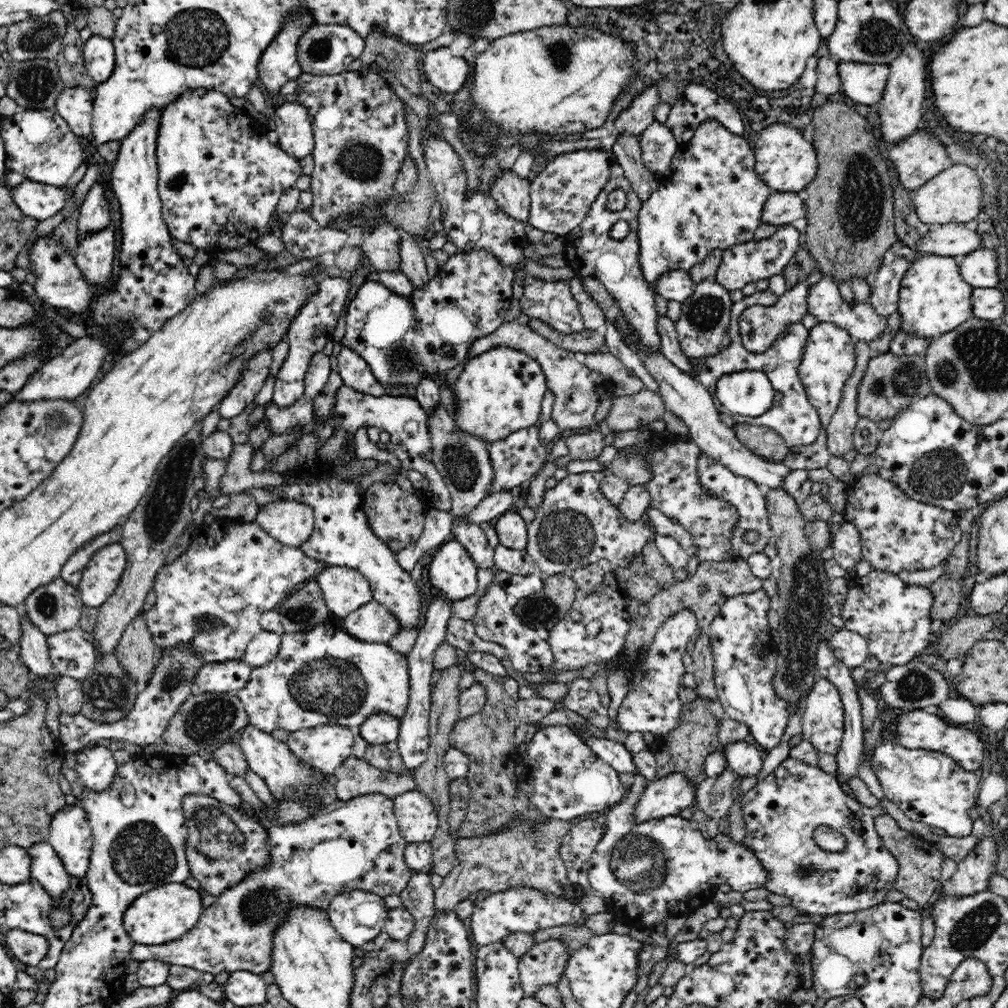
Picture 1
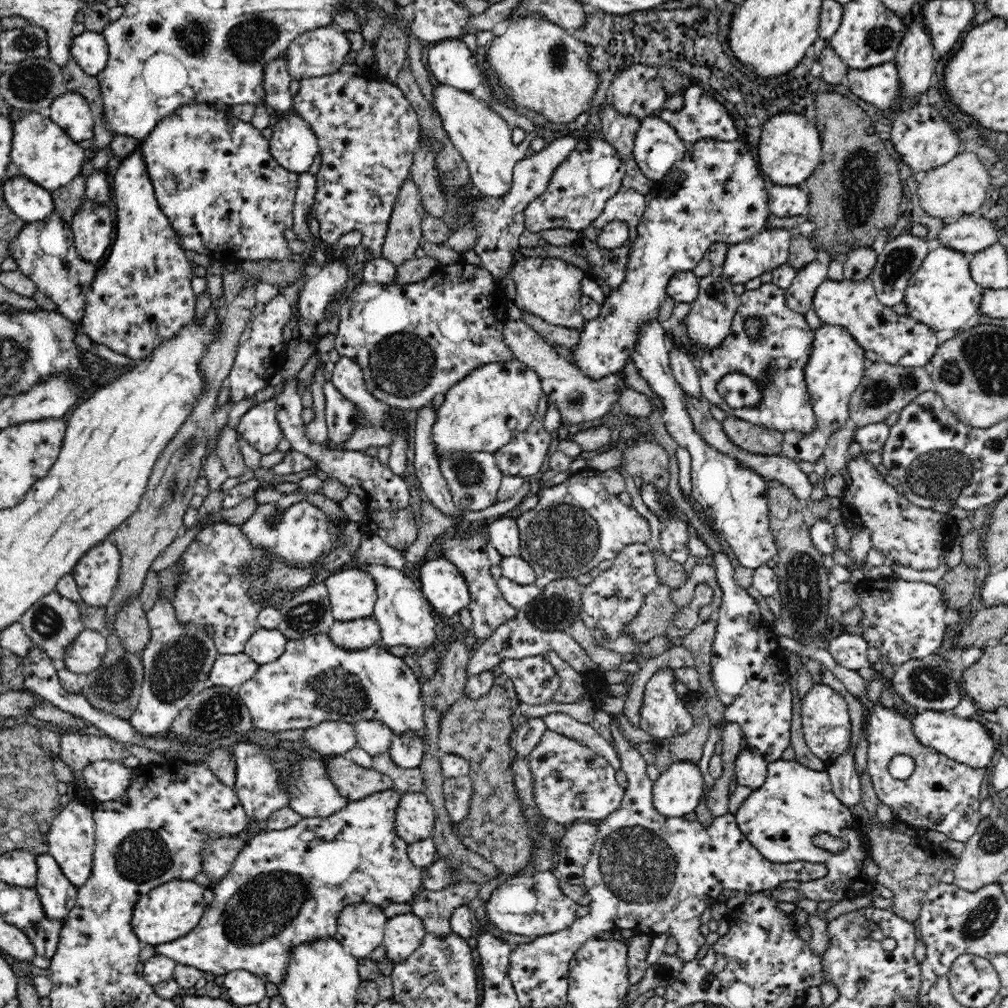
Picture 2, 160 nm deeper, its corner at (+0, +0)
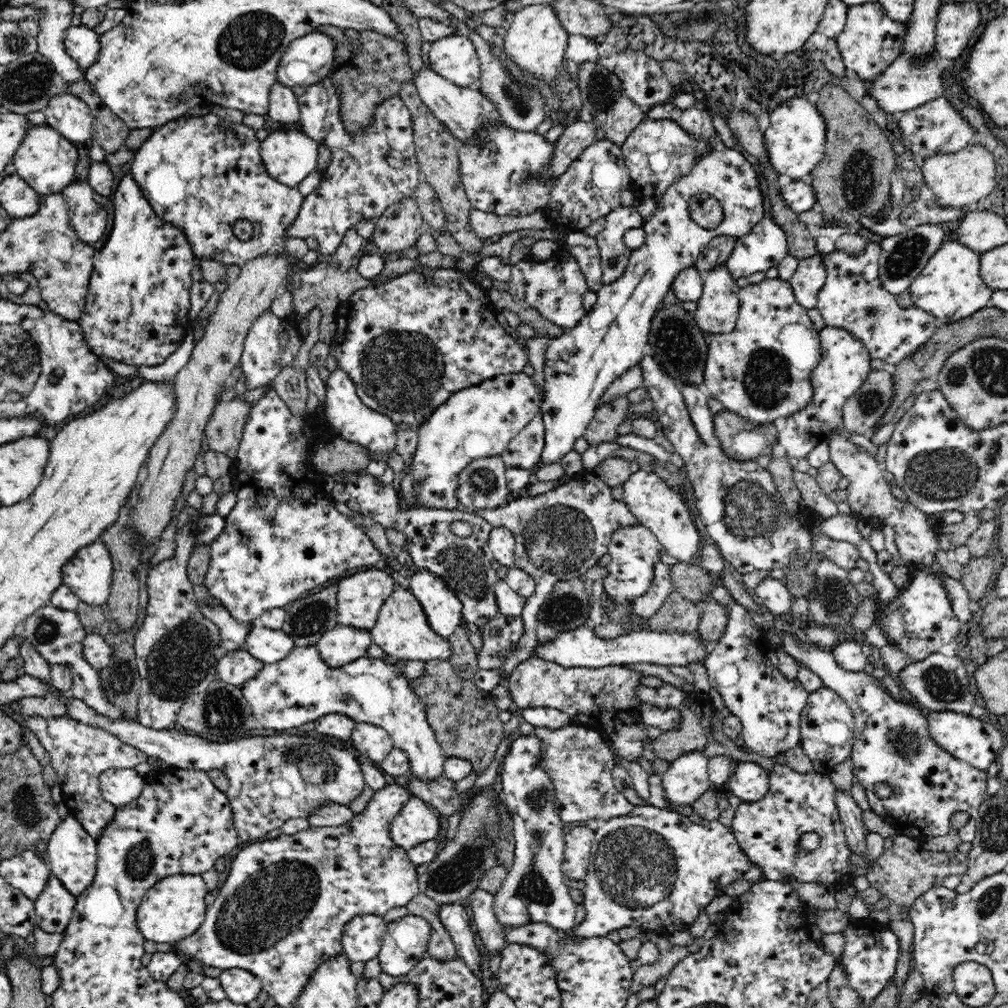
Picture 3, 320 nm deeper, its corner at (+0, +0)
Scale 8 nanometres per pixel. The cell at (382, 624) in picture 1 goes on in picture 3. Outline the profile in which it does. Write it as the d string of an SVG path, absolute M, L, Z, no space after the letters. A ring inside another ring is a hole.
M338 625L322 635L315 648L328 667L340 668L358 658L366 657L371 644L370 631Z

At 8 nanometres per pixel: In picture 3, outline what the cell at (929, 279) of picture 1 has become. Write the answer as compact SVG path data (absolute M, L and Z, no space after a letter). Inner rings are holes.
M951 237L945 240L941 247L928 259L927 266L923 272L917 278L914 278L912 285L910 285L909 291L914 305L935 316L939 323L954 322L974 314L981 308L990 306L994 290L986 285L982 279L979 256L980 253Z

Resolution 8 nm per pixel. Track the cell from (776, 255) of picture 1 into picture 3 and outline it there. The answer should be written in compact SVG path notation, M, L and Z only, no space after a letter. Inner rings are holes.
M766 215L748 234L737 239L725 266L736 280L777 268L788 254L786 233Z

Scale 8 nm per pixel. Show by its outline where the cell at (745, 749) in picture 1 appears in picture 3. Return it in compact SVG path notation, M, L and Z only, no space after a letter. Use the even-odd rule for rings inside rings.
M740 762L727 782L732 794L741 802L755 803L768 792L769 774L758 763Z

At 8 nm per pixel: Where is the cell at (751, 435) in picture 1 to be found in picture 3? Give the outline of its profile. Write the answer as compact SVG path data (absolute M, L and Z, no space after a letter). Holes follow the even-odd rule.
M726 409L713 417L714 434L728 457L737 461L754 461L757 456L771 454L777 439L772 423L756 425Z

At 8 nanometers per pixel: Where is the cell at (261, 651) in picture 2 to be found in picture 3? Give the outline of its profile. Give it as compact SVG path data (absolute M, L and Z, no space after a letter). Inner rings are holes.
M258 625L246 634L243 647L263 664L274 664L288 658L296 645L291 636L284 631Z

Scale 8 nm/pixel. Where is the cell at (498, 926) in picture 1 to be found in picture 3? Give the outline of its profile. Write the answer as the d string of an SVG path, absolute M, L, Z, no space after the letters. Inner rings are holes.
M517 734L511 741L500 764L502 790L498 800L506 803L512 817L514 861L509 874L495 892L494 908L503 926L544 922L560 930L575 927L577 904L568 893L563 880L562 864L565 842L563 835L569 827L558 814L556 787L544 770L541 760L543 742L535 734Z

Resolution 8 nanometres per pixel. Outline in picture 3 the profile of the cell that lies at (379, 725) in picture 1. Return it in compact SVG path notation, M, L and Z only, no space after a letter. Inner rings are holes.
M356 723L350 737L354 748L362 753L362 756L370 758L373 764L382 762L394 748L388 732L374 724Z

